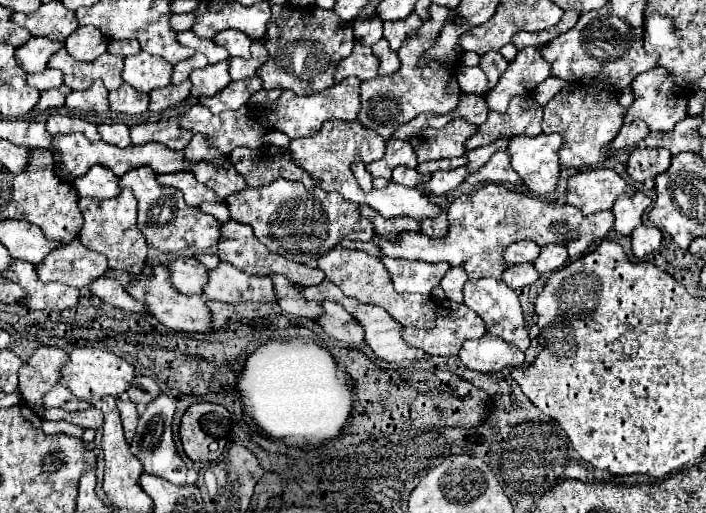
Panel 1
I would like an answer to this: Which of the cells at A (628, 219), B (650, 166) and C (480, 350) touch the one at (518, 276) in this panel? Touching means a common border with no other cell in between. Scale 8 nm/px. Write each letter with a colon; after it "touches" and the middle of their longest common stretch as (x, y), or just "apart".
A: apart
B: apart
C: apart

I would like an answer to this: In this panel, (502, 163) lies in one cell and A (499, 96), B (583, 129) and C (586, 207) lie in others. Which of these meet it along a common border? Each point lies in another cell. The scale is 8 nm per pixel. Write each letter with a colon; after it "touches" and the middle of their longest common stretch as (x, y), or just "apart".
A: apart
B: apart
C: apart

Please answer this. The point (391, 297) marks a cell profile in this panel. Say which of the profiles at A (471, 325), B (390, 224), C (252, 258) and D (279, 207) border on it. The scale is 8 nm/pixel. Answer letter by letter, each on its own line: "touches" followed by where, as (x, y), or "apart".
A: touches (426, 328)
B: apart
C: touches (322, 271)
D: touches (324, 253)

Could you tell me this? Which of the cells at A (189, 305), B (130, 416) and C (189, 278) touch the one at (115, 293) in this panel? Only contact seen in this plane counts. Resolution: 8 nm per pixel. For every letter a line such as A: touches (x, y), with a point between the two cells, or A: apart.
A: touches (136, 299)
B: apart
C: apart

